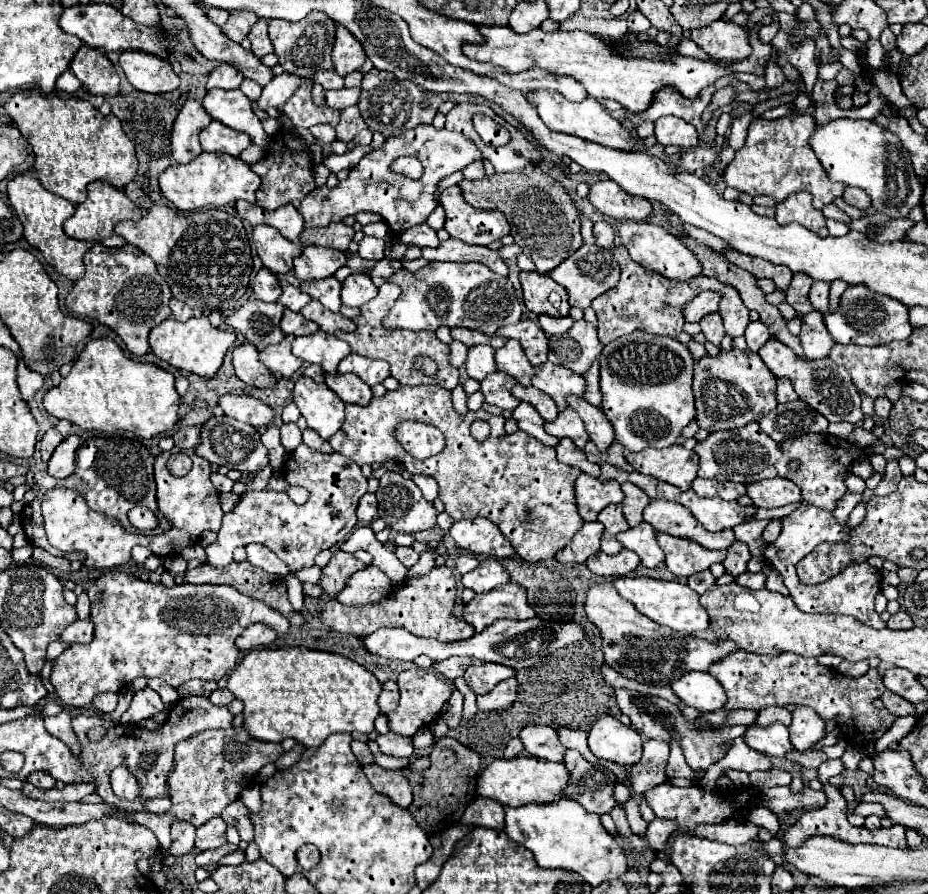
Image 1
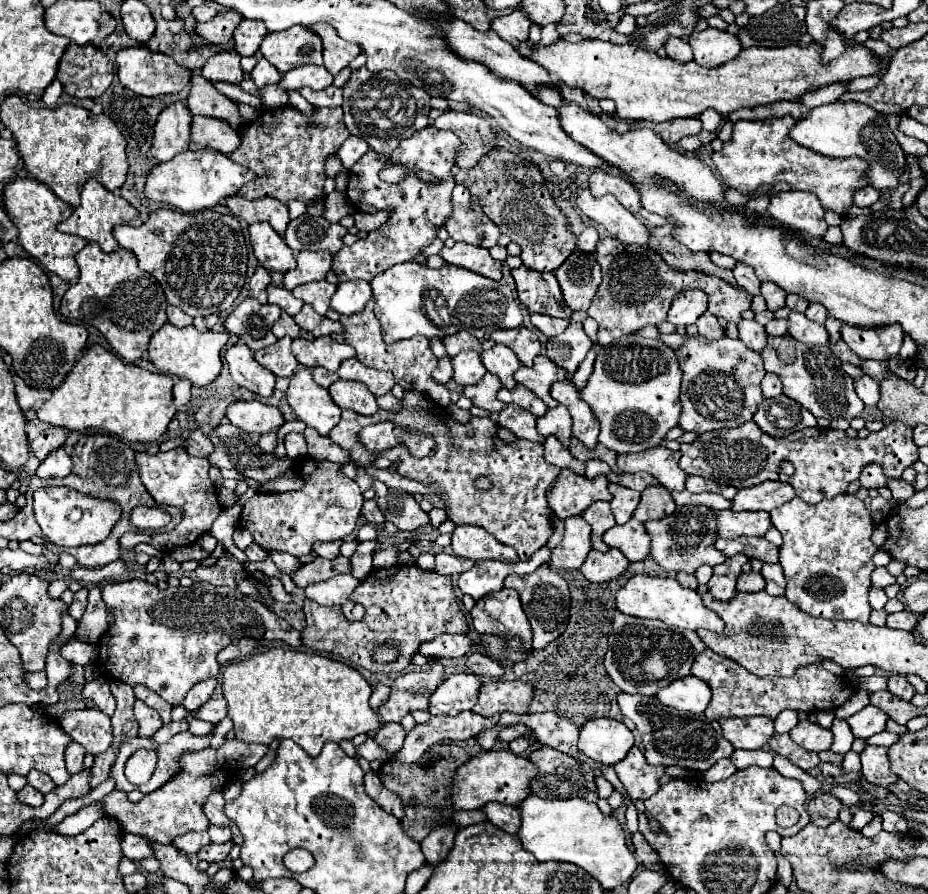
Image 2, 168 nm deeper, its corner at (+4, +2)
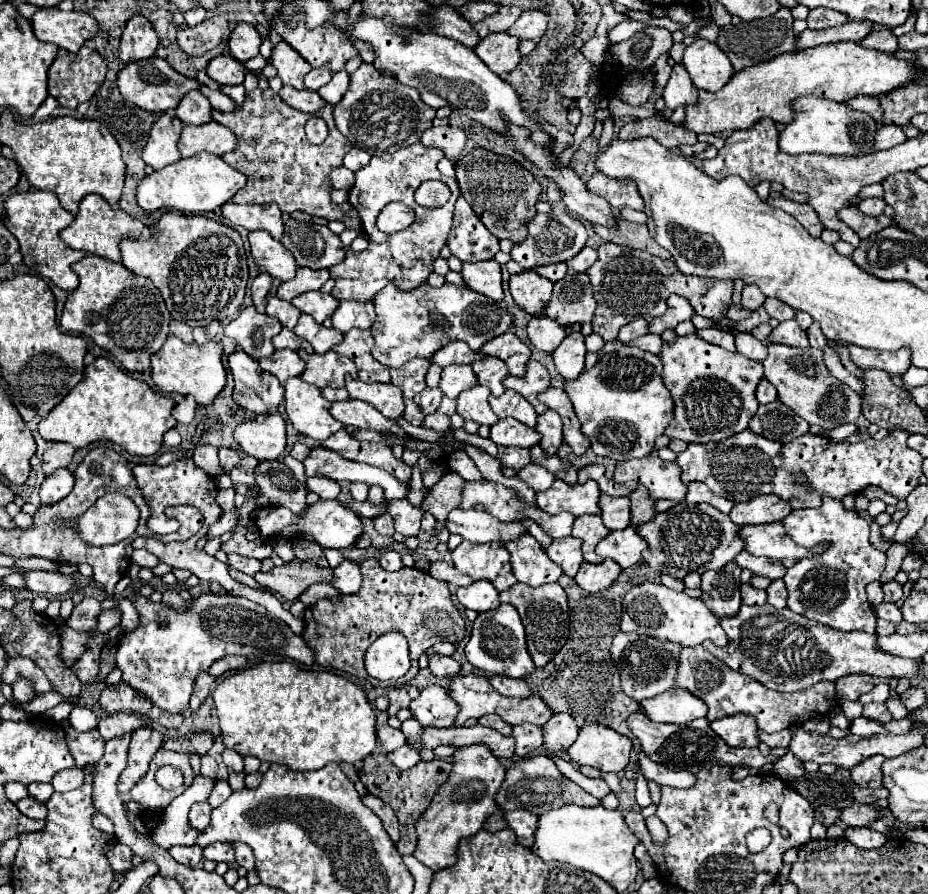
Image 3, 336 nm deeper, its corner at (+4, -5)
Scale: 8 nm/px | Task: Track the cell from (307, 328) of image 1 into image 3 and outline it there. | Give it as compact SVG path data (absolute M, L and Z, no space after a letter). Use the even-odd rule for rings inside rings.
M282 327L282 331L272 339L272 343L274 343L276 349L294 349L294 351L300 349L300 337L294 335L294 333L292 333L290 329L286 329L286 327Z

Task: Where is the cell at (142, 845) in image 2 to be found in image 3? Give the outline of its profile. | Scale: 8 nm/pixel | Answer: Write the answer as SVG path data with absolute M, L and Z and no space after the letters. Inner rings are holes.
M116 843L108 853L108 861L116 873L126 873L132 867L132 851L124 843Z

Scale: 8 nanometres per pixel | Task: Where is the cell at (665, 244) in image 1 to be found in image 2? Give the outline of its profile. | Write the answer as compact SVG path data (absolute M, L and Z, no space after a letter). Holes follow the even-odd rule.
M580 188L576 196L578 208L596 224L604 226L622 244L644 244L648 246L650 230L642 220L630 214L614 196L592 196L588 188Z

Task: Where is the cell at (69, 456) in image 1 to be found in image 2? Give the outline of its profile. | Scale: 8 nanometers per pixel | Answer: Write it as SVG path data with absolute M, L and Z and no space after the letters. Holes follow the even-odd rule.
M60 448L58 452L52 452L36 470L38 478L64 478L72 472L72 460L70 456L64 452L64 448Z

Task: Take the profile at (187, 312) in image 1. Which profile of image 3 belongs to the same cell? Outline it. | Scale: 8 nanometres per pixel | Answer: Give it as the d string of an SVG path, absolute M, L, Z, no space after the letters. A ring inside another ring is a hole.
M170 321L170 333L172 335L176 335L176 337L180 337L184 343L192 343L194 339L192 339L192 329L186 325L186 323L182 323L182 321Z

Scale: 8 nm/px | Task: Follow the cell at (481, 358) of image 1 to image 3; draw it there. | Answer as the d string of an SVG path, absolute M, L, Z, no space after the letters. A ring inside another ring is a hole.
M450 365L450 367L444 367L438 387L446 397L456 399L462 391L472 389L474 385L478 385L478 379L470 365Z

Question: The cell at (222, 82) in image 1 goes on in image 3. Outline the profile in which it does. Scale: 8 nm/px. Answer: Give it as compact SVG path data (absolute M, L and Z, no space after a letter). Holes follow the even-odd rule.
M218 55L208 63L206 73L210 79L222 85L240 85L244 81L246 67L230 55Z

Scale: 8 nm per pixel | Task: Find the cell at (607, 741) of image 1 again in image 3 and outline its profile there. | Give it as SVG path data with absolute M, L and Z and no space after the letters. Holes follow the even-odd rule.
M586 725L578 739L568 749L568 755L578 765L590 765L598 771L620 773L626 769L632 751L632 741L606 725Z

